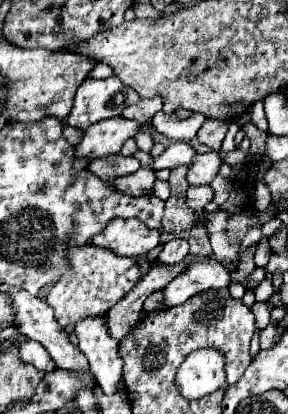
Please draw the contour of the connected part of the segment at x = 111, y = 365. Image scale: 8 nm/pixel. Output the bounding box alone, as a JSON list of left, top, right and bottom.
[75,316,123,396]

